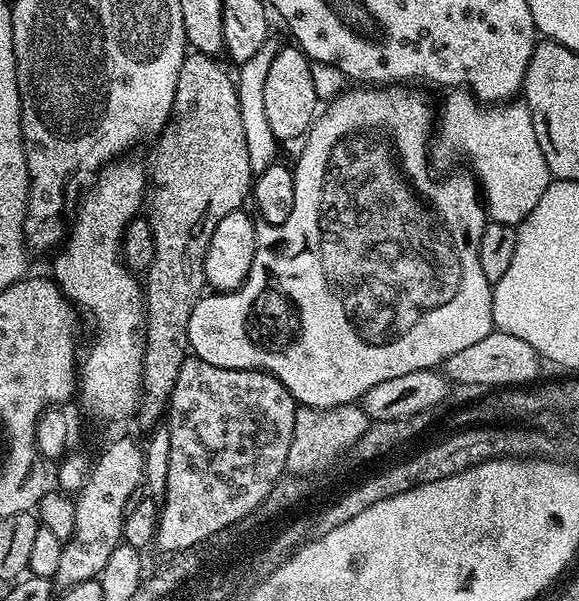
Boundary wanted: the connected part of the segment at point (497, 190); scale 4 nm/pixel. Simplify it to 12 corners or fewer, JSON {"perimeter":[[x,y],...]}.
{"perimeter":[[450,88],[430,144],[514,227],[553,180],[529,109]]}

